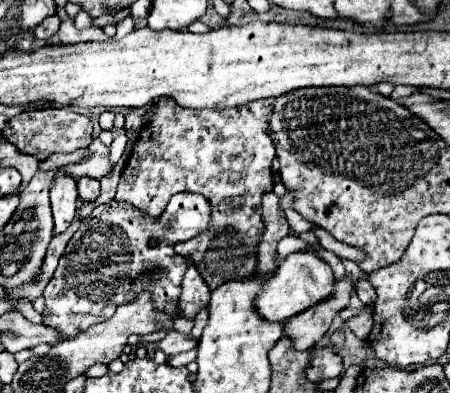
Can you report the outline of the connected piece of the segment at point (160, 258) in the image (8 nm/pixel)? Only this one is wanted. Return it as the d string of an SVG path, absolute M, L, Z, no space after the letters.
M113 207L111 215L101 215L99 219L91 217L91 219L81 221L81 227L67 243L67 249L65 249L63 259L61 259L61 265L65 265L67 271L55 271L53 279L45 287L43 325L59 329L59 335L63 335L63 337L75 337L77 333L85 331L87 327L101 323L101 321L107 321L121 303L135 299L143 291L151 291L155 305L159 309L163 309L169 299L177 301L181 295L181 279L187 271L187 259L177 255L171 247L149 245L151 235L155 235L155 223L147 213L131 211L129 221L125 221L129 225L125 225L125 227L121 225L119 215L123 215L123 213L115 211L115 207Z

